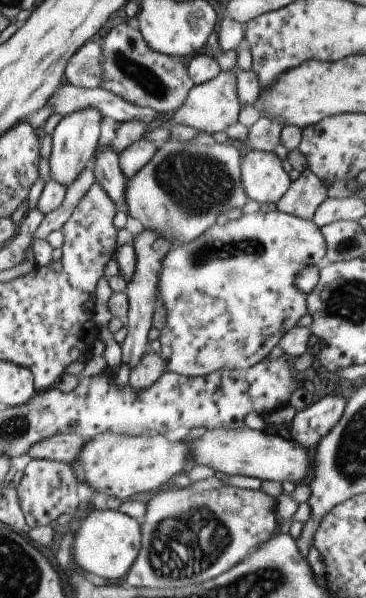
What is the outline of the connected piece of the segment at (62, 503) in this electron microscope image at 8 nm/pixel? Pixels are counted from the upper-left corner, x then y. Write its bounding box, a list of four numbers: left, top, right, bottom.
[17,459,79,527]

